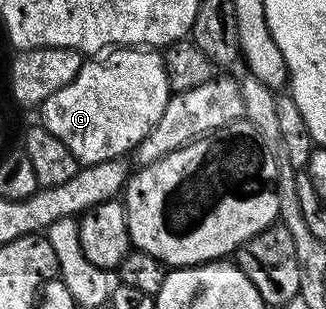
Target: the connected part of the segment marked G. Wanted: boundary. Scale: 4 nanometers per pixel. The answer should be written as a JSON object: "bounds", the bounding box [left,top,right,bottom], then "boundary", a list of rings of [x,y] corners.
{"bounds":[42,48,173,166],"boundary":[[[116,48],[103,60],[85,61],[82,72],[78,72],[75,80],[70,84],[66,84],[66,88],[62,88],[62,92],[54,92],[54,96],[50,96],[50,100],[44,102],[42,107],[42,113],[44,113],[42,125],[45,130],[50,132],[50,136],[58,136],[58,140],[62,140],[62,144],[66,144],[66,148],[70,148],[70,152],[74,152],[76,159],[84,166],[97,166],[103,162],[114,162],[131,155],[136,147],[142,144],[142,140],[146,140],[146,136],[150,136],[150,132],[154,132],[158,120],[162,120],[162,112],[166,112],[168,102],[172,99],[173,93],[172,86],[168,83],[168,77],[166,76],[163,53],[157,52],[152,48]]]}

